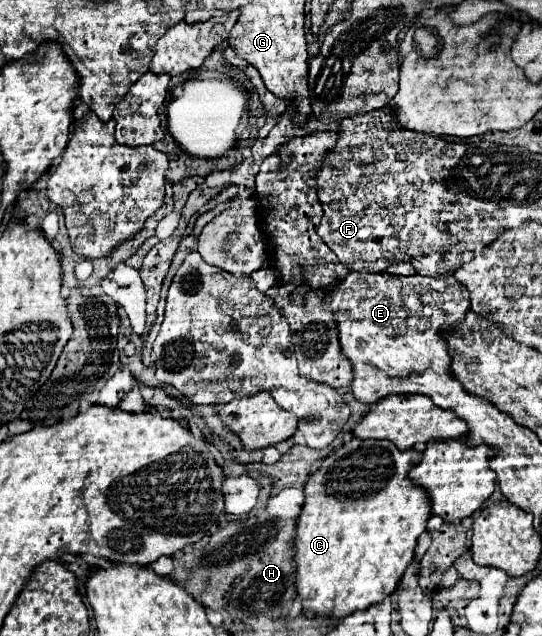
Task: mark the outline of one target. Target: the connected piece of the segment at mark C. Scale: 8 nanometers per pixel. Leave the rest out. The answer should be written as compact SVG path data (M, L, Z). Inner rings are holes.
M363 441L361 457L361 445L359 451L353 453L349 453L349 447L351 445L343 445L343 449L331 453L323 461L323 467L307 479L305 505L297 519L297 595L303 599L303 611L331 619L343 619L353 611L367 609L393 593L413 561L417 539L427 529L433 513L427 491L409 479L413 463L423 459L421 451L401 451L389 441Z

